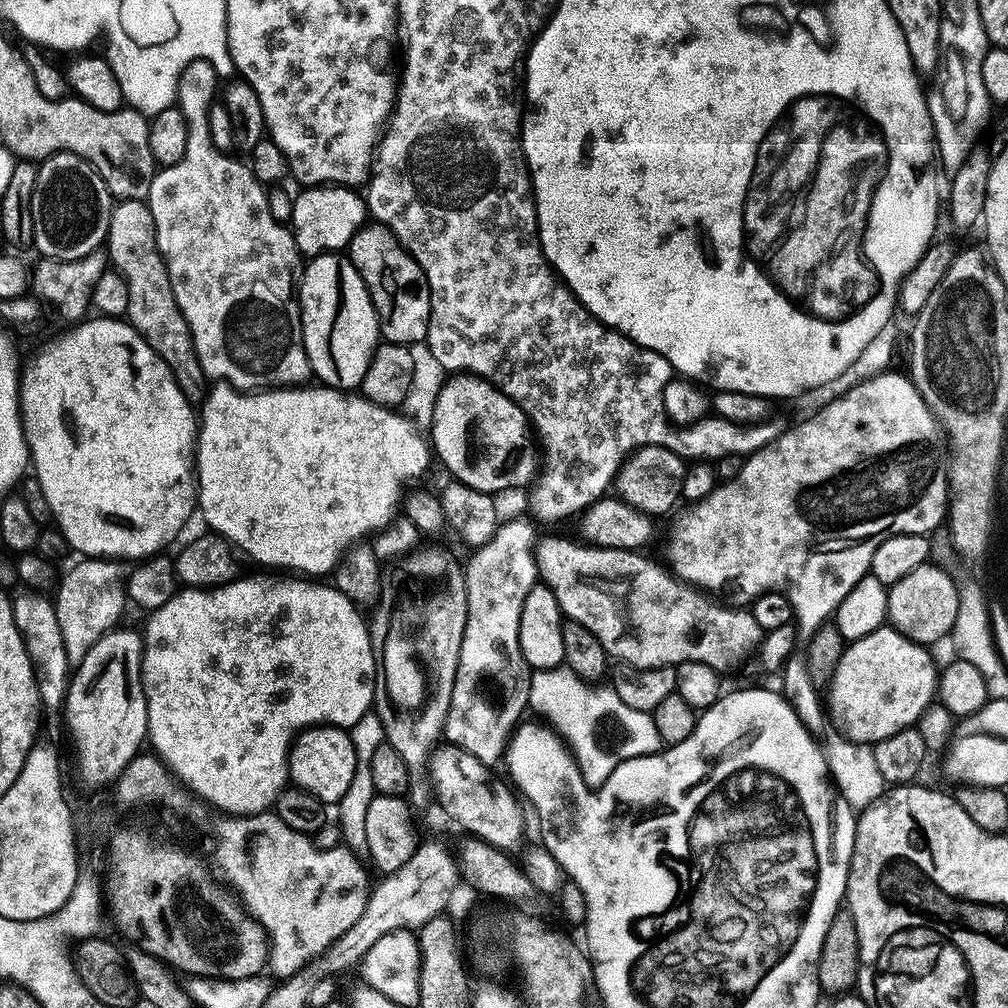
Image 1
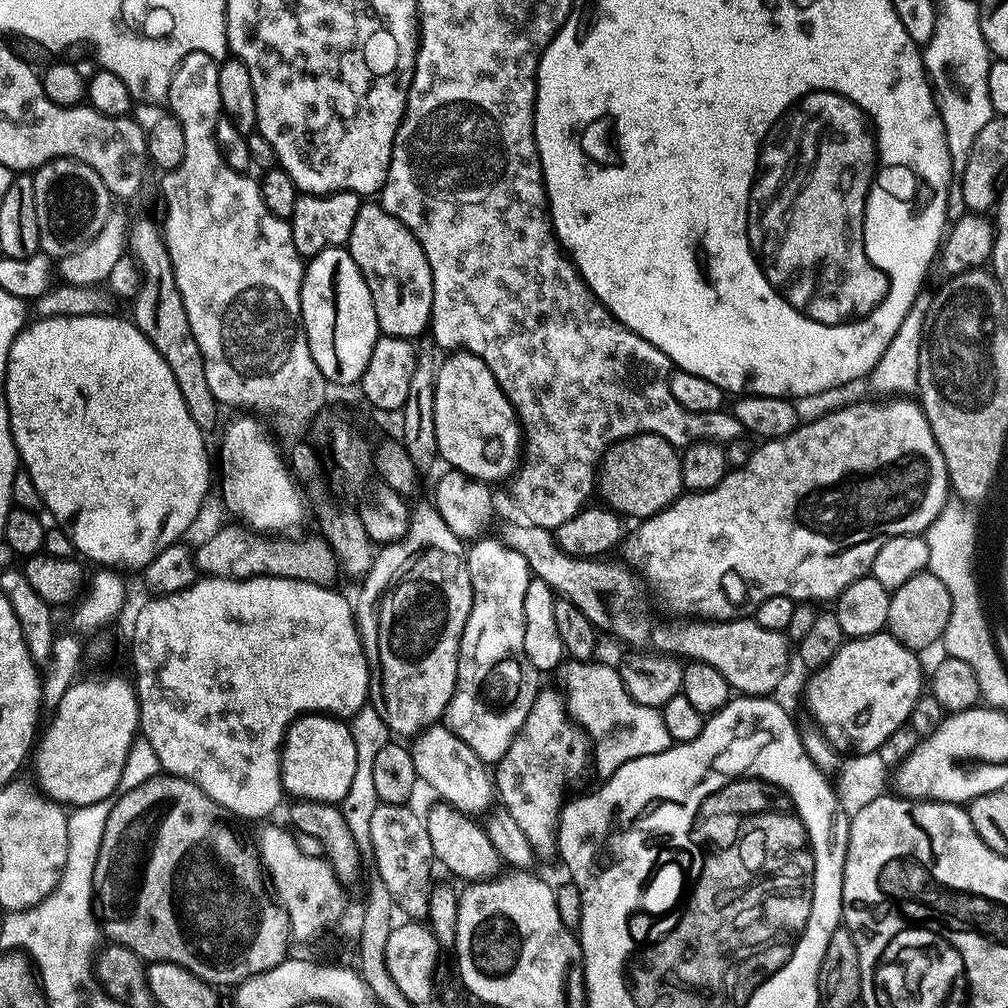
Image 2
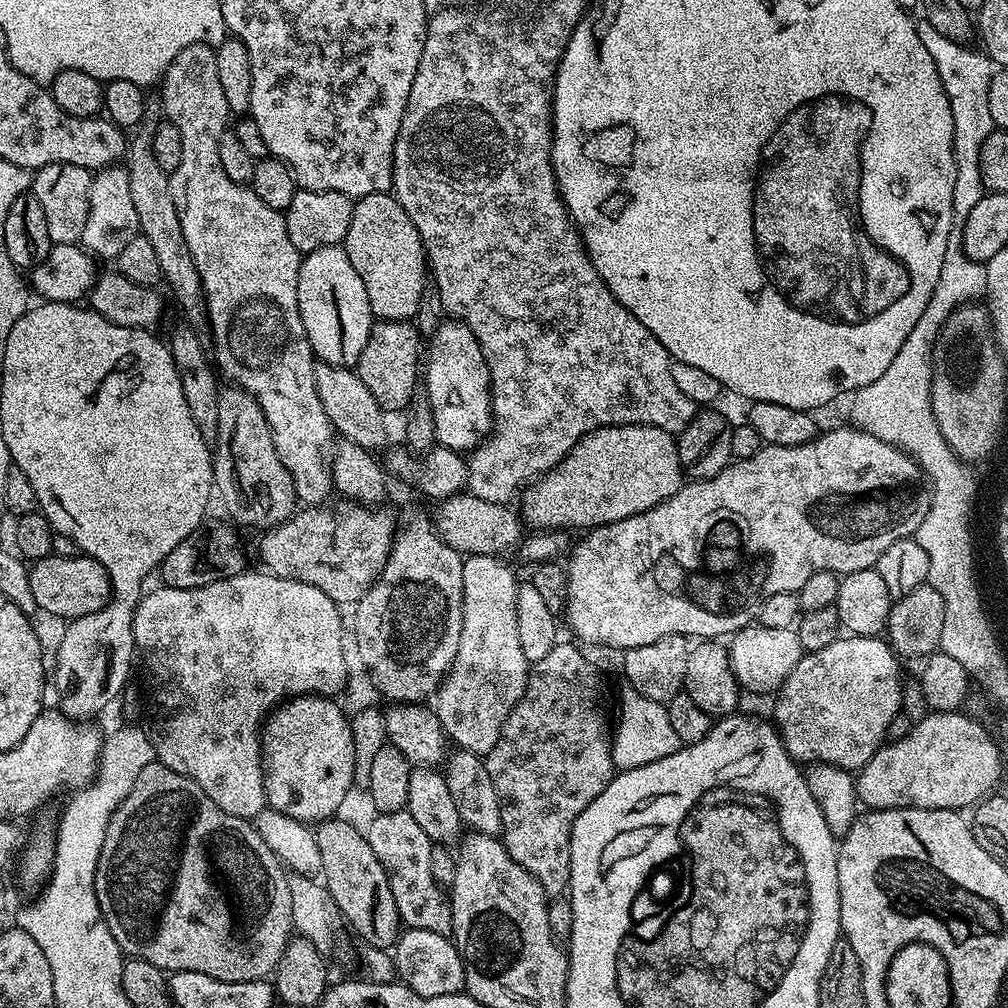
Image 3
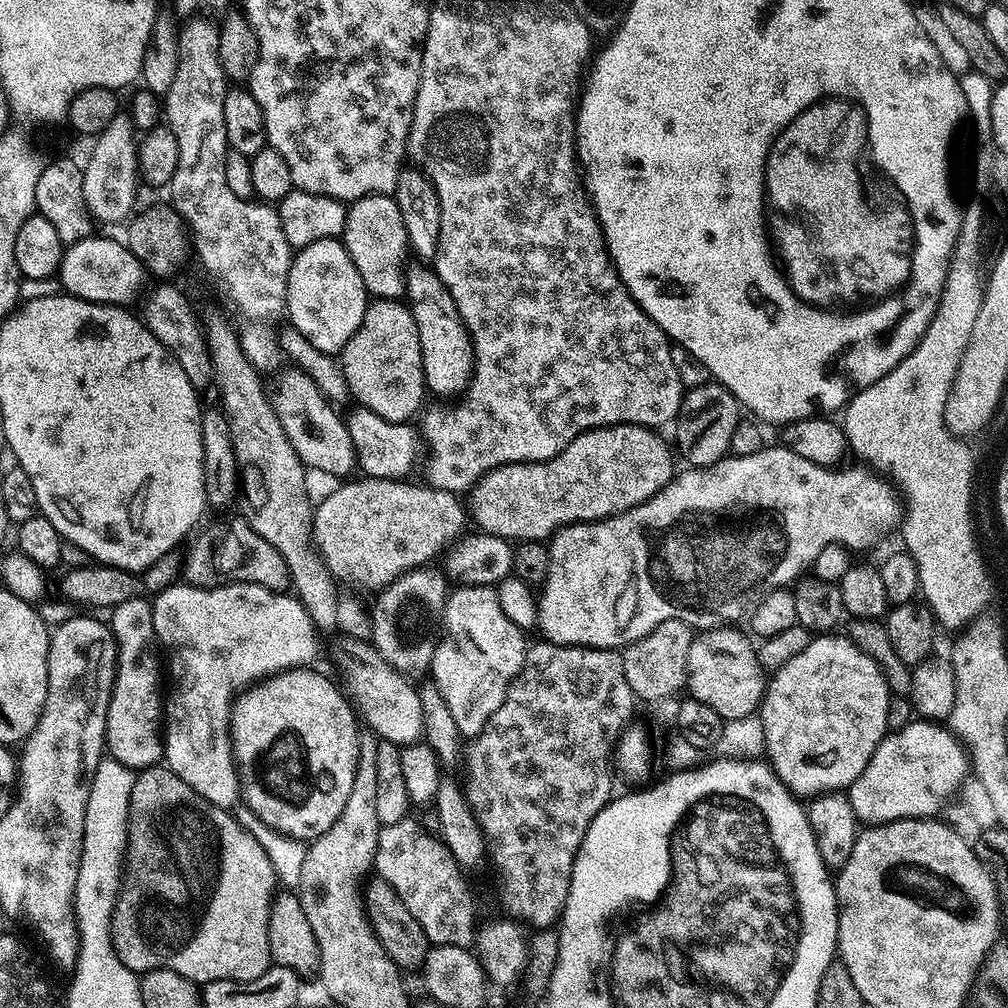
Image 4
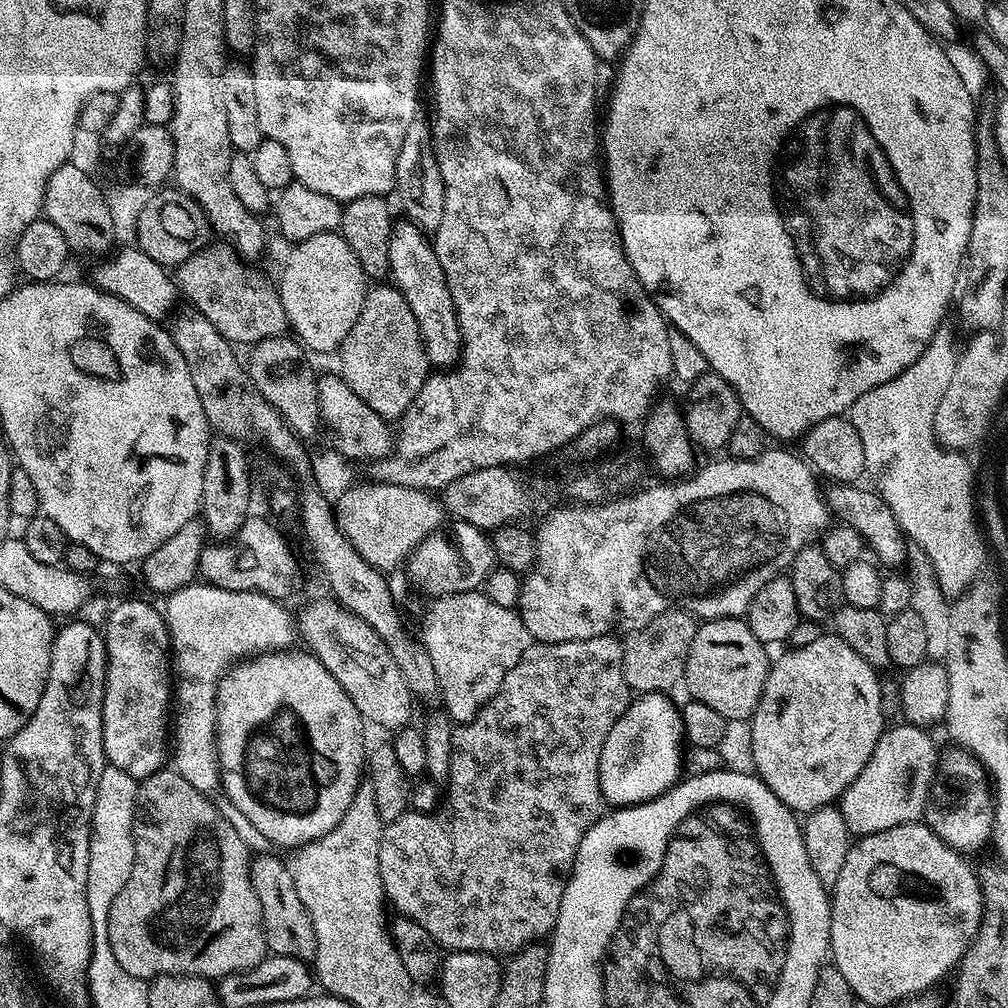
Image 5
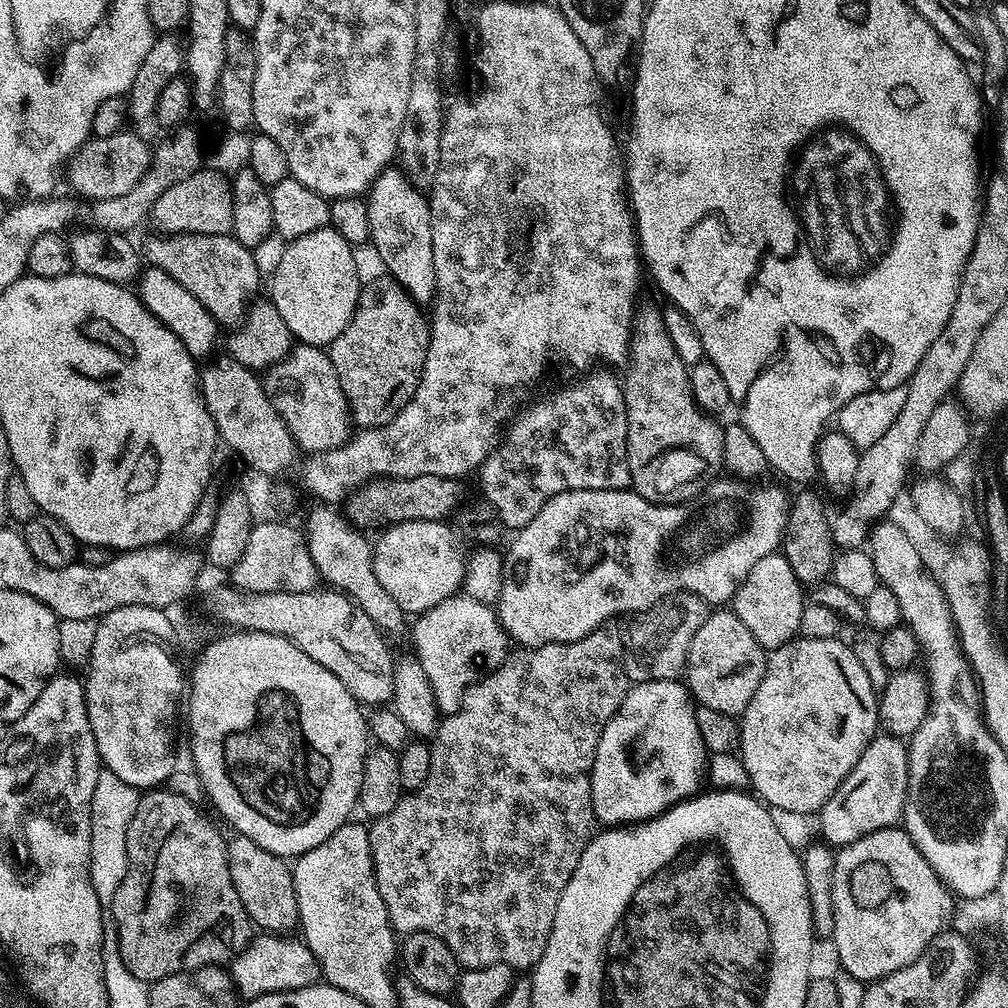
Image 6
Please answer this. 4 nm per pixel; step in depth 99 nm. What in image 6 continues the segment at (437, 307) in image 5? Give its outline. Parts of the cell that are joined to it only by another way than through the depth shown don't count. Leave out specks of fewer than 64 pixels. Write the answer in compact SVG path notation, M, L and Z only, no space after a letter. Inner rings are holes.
M389 166L383 175L372 184L367 193L368 209L370 210L370 230L372 231L371 247L376 247L380 260L385 264L387 275L397 280L404 293L415 304L428 306L436 298L436 275L434 274L434 242L432 241L432 209L427 195L419 192L420 188L407 179L399 167Z

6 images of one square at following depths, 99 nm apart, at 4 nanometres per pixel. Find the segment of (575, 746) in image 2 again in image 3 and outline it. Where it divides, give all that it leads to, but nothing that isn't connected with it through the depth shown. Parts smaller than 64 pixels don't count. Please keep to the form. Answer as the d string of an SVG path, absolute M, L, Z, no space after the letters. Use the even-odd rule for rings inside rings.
M557 642L546 658L529 667L524 696L506 718L500 741L483 757L485 768L498 770L494 779L499 795L508 796L505 802L508 826L502 831L504 848L552 898L568 888L574 822L604 789L578 786L574 780L578 758L568 754L568 746L574 744L570 738L574 724L578 730L584 724L594 726L594 718L586 718L580 712L584 708L586 712L602 711L597 703L600 676L595 666L575 648L577 645L572 644Z

